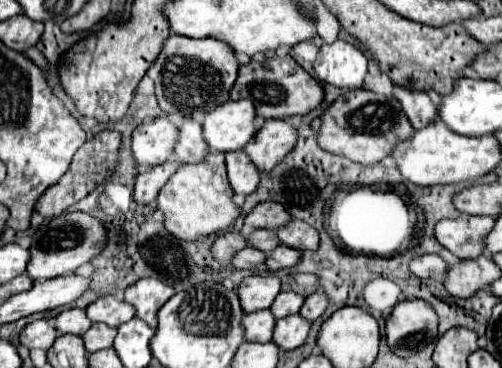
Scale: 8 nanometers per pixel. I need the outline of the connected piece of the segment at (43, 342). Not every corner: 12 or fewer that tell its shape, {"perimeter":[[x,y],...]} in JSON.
{"perimeter":[[33,320],[19,336],[23,346],[49,350],[57,330],[49,320]]}

